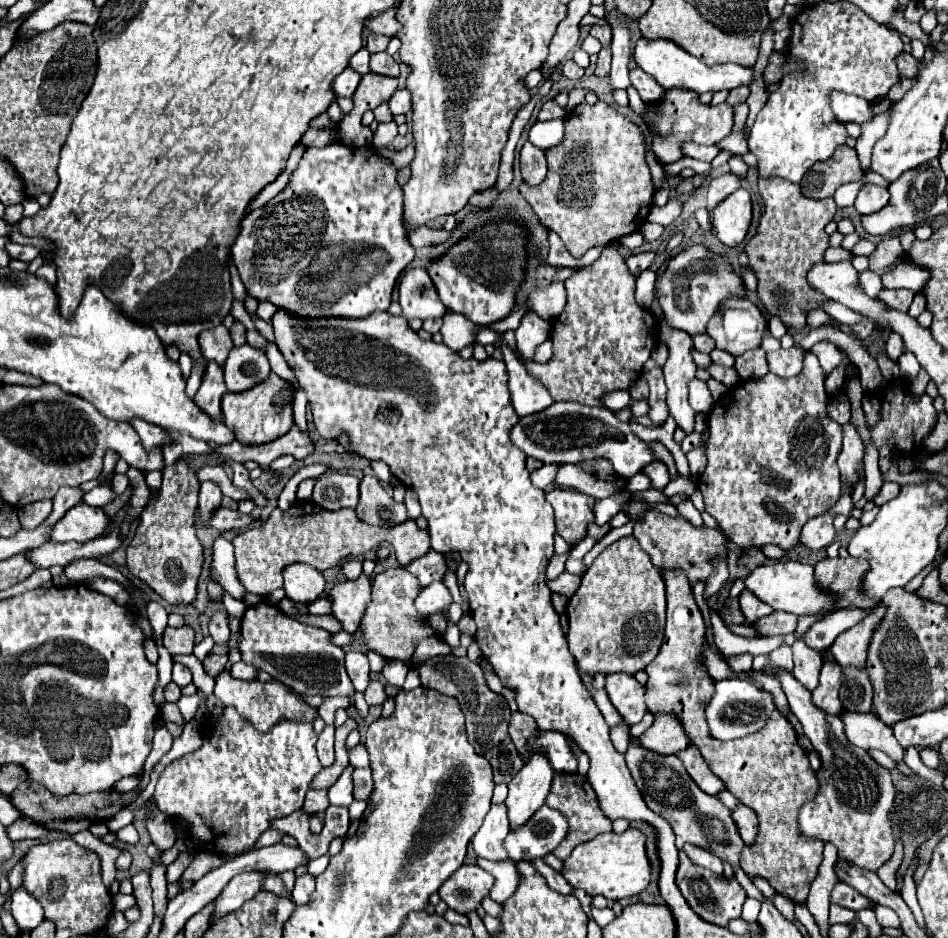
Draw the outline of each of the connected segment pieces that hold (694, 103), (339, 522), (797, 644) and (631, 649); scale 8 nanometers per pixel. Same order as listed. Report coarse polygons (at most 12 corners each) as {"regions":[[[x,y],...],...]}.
{"regions":[[[671,88],[645,104],[659,162],[687,142],[713,146],[733,128],[733,108]],[[313,502],[275,508],[233,540],[247,592],[283,586],[283,568],[327,570],[385,542],[401,566],[431,546],[407,520],[359,522]],[[825,612],[799,616],[793,642],[793,676],[807,688],[819,686],[821,652],[803,642]],[[633,536],[567,602],[583,674],[635,674],[663,642],[665,582]]]}

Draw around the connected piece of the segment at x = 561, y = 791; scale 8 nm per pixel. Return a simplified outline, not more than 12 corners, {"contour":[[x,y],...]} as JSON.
{"contour":[[557,772],[547,806],[569,822],[553,850],[567,860],[577,844],[611,830],[587,778]]}

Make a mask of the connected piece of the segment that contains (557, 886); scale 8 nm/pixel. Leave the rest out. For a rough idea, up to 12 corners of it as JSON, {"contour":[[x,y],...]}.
{"contour":[[543,858],[531,860],[553,890],[569,894],[571,886]]}

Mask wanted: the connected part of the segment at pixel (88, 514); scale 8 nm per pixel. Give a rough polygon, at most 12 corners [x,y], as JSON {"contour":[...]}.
{"contour":[[79,502],[51,526],[49,542],[87,542],[109,518]]}

